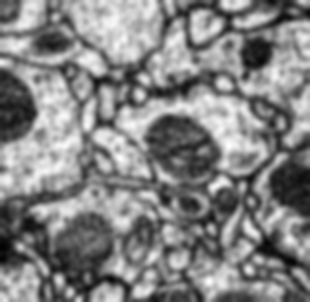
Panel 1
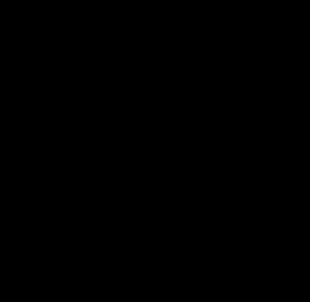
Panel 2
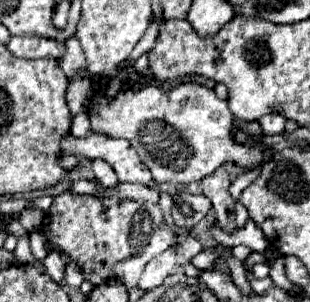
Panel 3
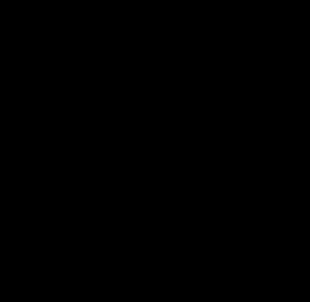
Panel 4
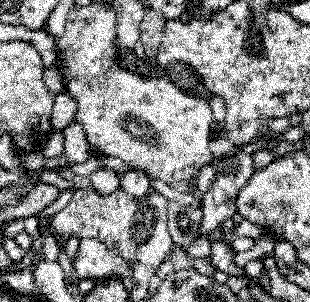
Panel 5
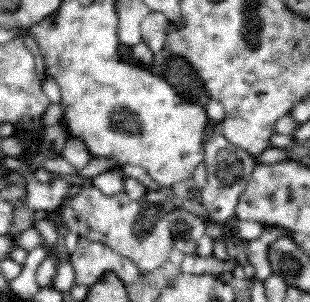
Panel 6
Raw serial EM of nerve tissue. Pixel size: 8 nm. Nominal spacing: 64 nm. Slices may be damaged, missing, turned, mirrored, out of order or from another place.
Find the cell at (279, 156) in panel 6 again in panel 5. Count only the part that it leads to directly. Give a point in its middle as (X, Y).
(263, 158)

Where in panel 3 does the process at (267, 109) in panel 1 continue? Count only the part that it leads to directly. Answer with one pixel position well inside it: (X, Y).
(273, 123)

